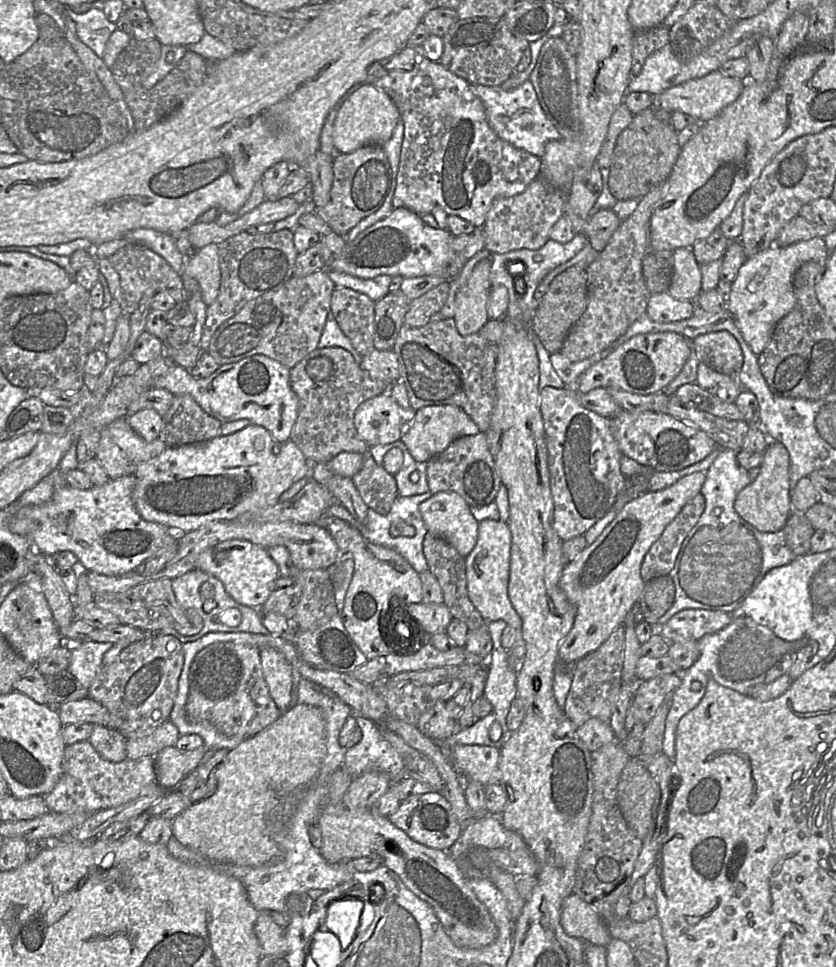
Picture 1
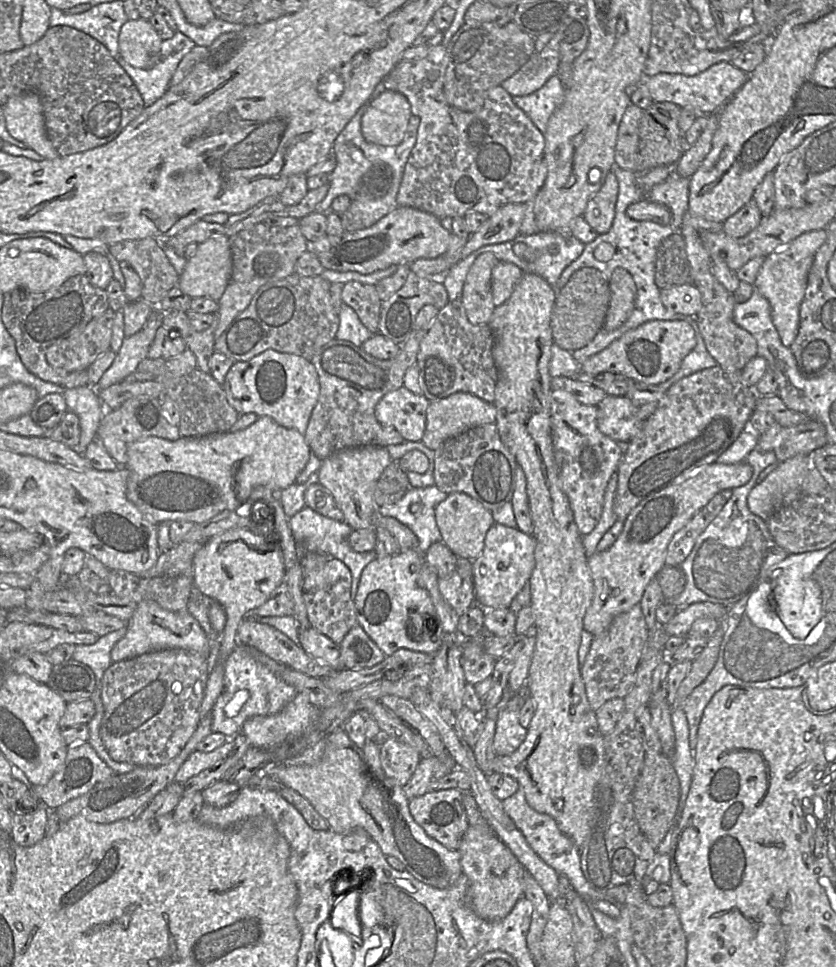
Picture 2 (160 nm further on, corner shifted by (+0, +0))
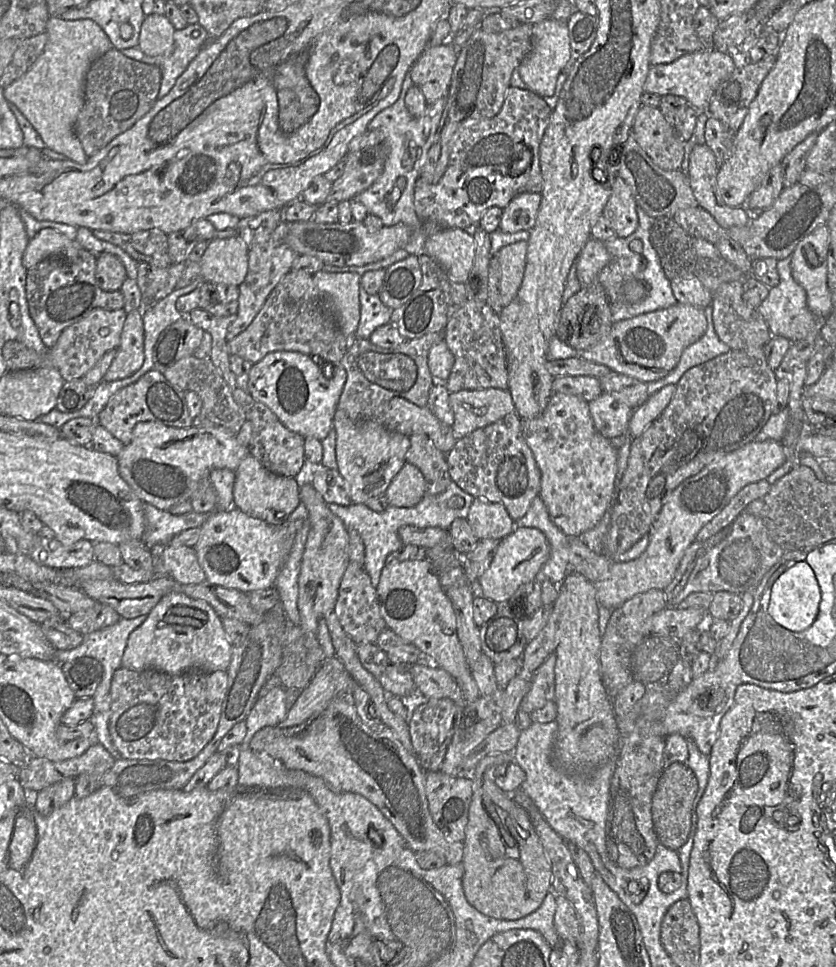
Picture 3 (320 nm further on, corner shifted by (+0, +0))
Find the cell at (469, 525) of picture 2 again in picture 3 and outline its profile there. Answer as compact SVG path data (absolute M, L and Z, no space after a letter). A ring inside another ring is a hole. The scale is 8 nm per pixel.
M476 498L469 507L466 520L479 540L502 540L516 528L516 521L502 504Z

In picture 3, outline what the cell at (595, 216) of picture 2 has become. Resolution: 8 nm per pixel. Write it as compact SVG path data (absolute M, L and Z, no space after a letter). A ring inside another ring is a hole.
M619 175L613 180L611 194L602 216L621 238L632 234L638 226L637 203L631 189Z

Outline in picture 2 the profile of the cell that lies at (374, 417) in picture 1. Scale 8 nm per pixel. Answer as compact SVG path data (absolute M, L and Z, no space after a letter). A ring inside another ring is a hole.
M400 387L384 395L375 407L377 420L396 429L405 440L421 441L426 427L426 411L431 402L422 394L415 394Z

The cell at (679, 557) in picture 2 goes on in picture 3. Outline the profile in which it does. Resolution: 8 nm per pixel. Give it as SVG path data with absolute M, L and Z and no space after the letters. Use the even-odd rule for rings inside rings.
M761 480L743 487L719 514L701 528L696 536L696 541L704 542L719 531L730 527L745 508L751 502L765 496L771 486L767 480Z

